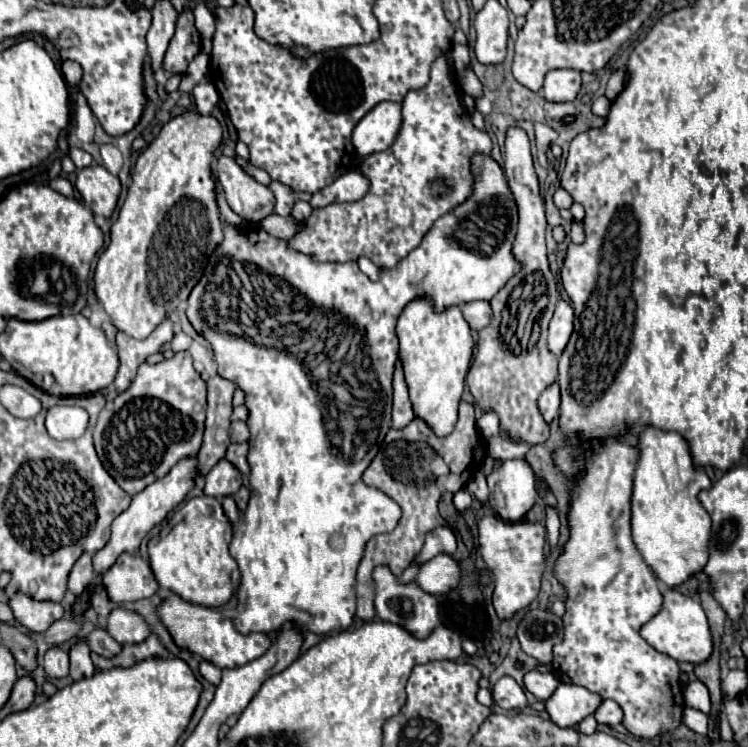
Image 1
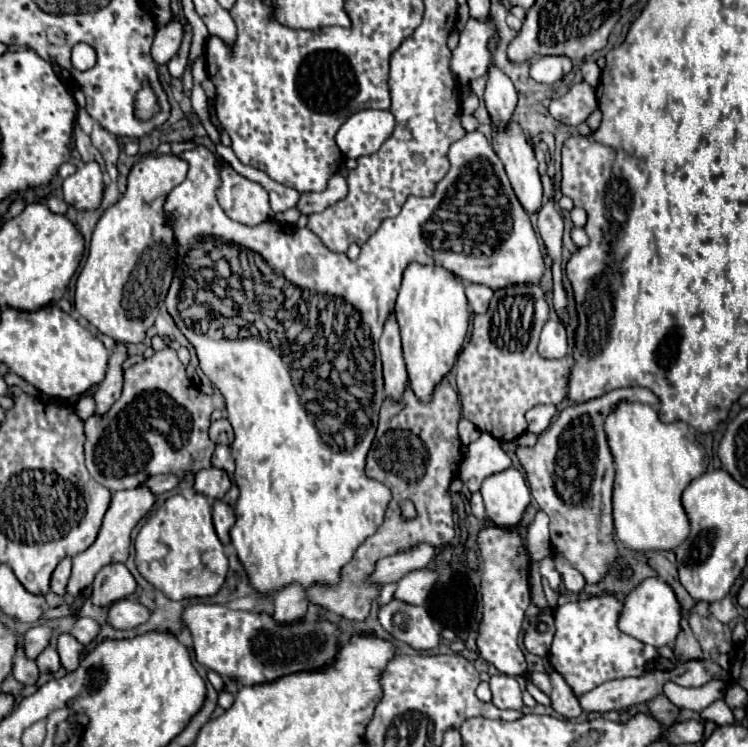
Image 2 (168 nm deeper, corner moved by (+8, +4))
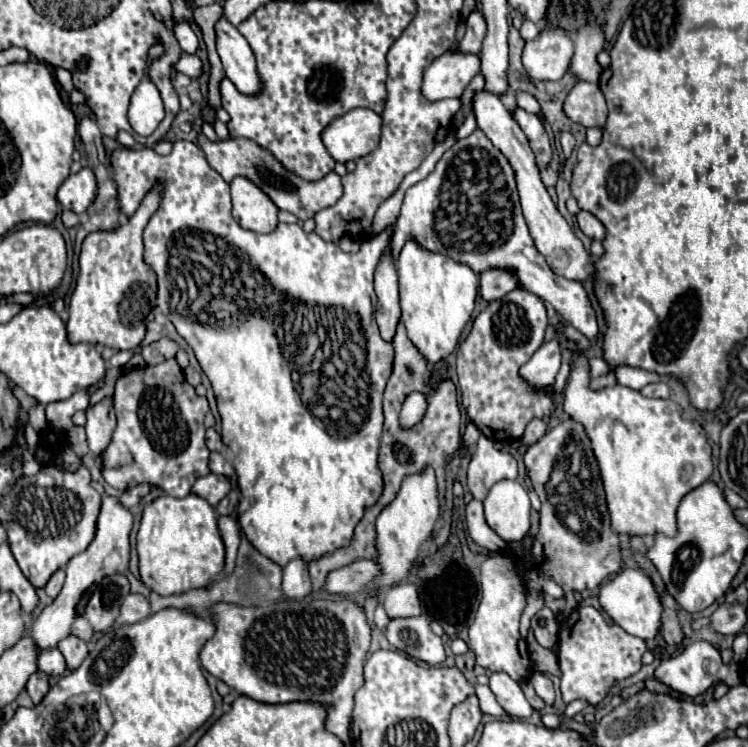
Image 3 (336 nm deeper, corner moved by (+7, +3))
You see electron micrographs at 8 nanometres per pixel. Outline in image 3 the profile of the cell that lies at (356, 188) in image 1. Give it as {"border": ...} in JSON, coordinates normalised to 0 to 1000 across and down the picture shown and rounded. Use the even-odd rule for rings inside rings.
{"border":[[[267,178],[265,181],[265,194],[273,202],[281,224],[289,226],[299,237],[299,242],[307,245],[313,237],[329,237],[345,253],[350,253],[366,269],[366,274],[372,280],[388,282],[404,296],[420,290],[425,282],[436,280],[436,277],[444,277],[457,258],[455,237],[449,234],[449,229],[441,229],[439,234],[433,234],[425,242],[409,242],[409,240],[393,234],[390,229],[385,229],[358,199],[342,194],[337,186],[326,186],[326,183],[310,186],[310,183],[305,183],[305,186],[294,186],[294,189],[283,191],[281,186],[275,186]]]}

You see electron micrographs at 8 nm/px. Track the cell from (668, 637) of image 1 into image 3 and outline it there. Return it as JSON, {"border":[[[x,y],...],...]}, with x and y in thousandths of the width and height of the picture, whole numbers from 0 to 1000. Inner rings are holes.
{"border":[[[832,762],[818,775],[805,780],[799,791],[802,813],[816,823],[816,829],[829,837],[837,847],[850,850],[856,855],[874,855],[882,842],[882,821],[885,810],[874,791],[869,772],[856,762]]]}

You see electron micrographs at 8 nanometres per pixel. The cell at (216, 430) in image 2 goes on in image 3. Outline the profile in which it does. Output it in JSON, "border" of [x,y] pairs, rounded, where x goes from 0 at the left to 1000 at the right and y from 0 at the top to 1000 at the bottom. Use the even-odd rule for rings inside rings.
{"border":[[[278,574],[278,577],[275,577],[275,598],[278,598],[281,604],[294,604],[294,606],[302,606],[299,593],[297,593],[294,582],[291,582],[286,574]]]}

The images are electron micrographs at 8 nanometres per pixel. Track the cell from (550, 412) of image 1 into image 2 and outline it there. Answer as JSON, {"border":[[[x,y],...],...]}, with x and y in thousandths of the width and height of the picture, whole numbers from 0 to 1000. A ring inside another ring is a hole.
{"border":[[[718,541],[705,552],[705,568],[707,578],[723,581],[734,573],[737,562],[745,557],[745,546],[739,541]]]}

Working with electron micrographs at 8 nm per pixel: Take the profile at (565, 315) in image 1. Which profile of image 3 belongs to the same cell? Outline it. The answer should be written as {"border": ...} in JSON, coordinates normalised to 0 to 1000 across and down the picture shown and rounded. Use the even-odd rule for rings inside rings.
{"border":[[[746,454],[727,459],[703,489],[695,491],[695,505],[709,515],[711,523],[727,523],[741,515],[741,505],[749,494],[749,462]]]}

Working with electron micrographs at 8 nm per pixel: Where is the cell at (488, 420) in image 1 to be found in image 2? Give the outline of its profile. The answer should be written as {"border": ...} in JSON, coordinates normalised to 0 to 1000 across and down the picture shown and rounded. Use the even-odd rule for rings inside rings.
{"border":[[[646,578],[640,589],[627,594],[627,613],[619,616],[614,627],[614,640],[630,659],[638,659],[651,637],[670,632],[680,624],[683,613],[672,605],[667,589]]]}

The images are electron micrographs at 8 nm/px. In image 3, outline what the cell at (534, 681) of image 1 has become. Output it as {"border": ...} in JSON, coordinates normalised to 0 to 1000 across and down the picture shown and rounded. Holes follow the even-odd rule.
{"border":[[[711,901],[709,912],[714,917],[717,930],[722,936],[727,936],[730,944],[738,944],[741,941],[741,920],[738,920],[738,912],[730,904],[725,904],[725,901]]]}

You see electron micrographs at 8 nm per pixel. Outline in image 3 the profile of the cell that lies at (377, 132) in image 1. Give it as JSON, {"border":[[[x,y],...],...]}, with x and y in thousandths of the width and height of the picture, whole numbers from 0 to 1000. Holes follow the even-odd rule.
{"border":[[[471,146],[433,170],[430,191],[452,218],[481,213],[508,191],[508,154],[495,146]]]}

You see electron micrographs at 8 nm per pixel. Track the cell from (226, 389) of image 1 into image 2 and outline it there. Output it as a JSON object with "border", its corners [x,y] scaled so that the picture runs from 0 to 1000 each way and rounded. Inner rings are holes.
{"border":[[[213,635],[213,637],[202,637],[202,640],[199,640],[197,645],[191,645],[191,648],[197,648],[207,661],[218,661],[218,659],[223,659],[223,656],[237,653],[239,645],[242,645],[242,640],[237,640],[237,635]]]}

